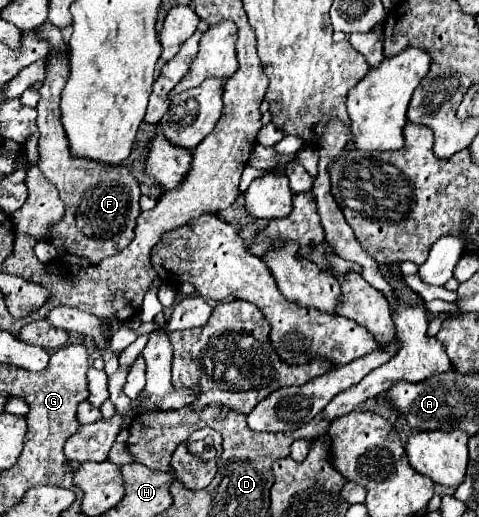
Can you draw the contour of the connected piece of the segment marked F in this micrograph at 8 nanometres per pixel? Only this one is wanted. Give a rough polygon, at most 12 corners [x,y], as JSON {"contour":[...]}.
{"contour":[[51,23],[39,89],[39,169],[65,201],[47,235],[89,265],[133,241],[139,183],[73,157],[59,95],[69,59]]}

